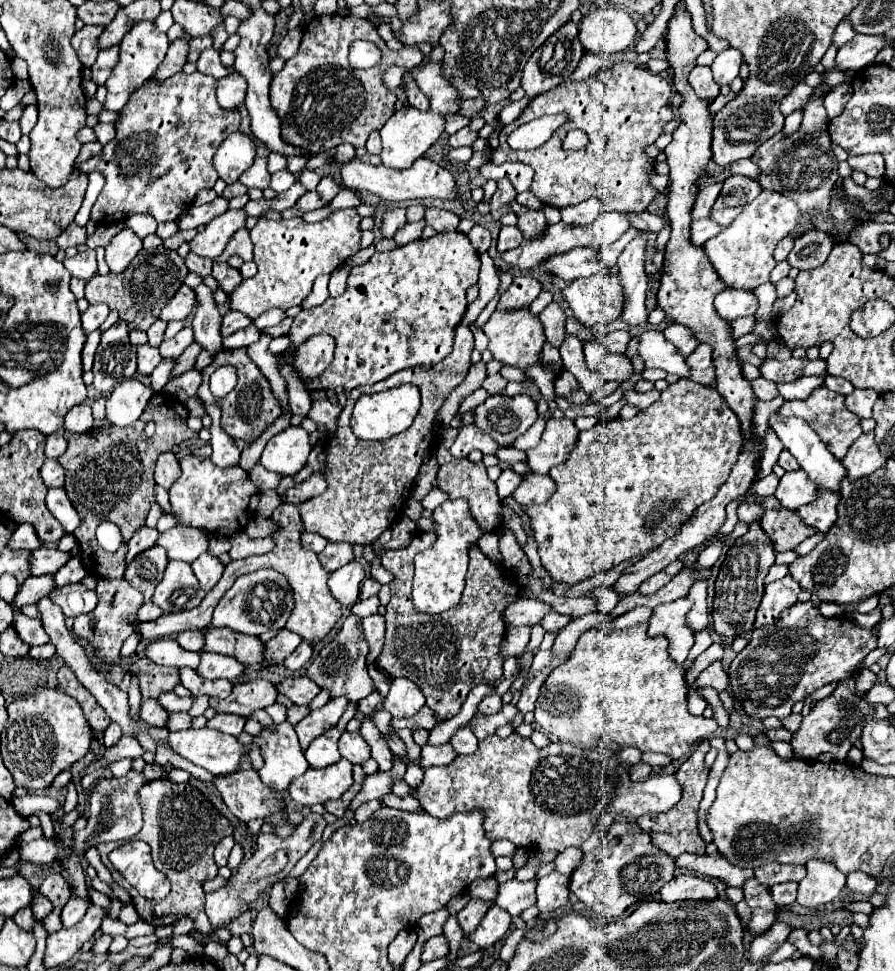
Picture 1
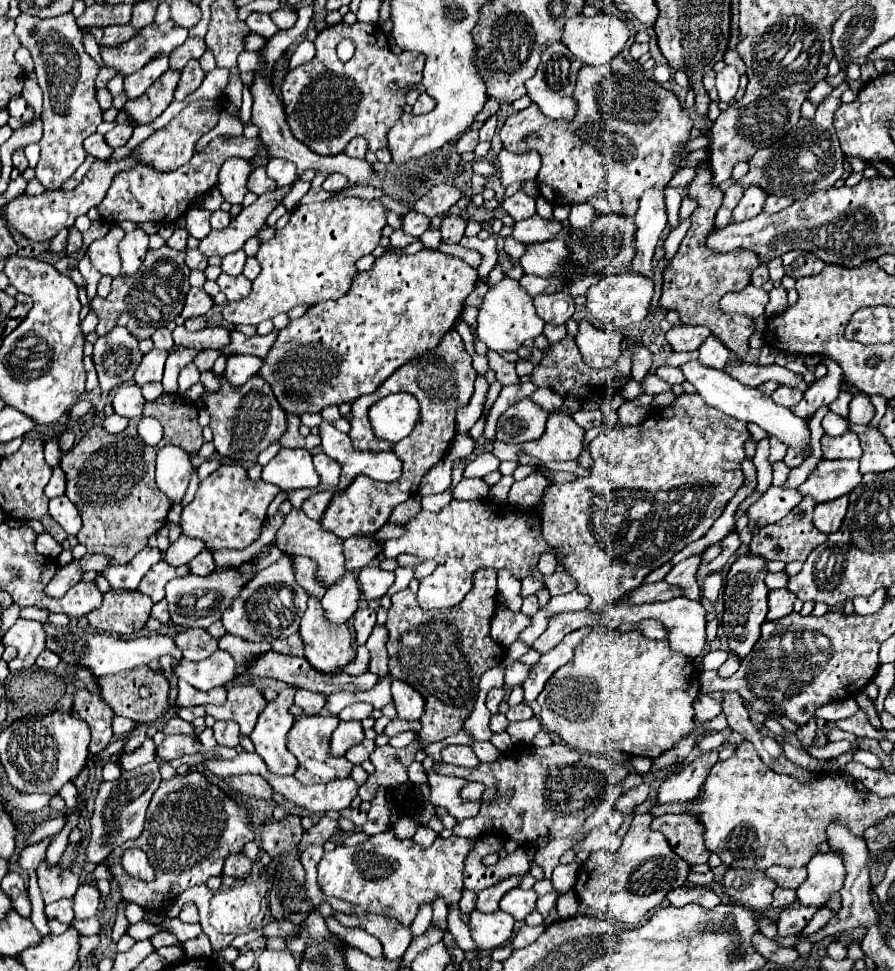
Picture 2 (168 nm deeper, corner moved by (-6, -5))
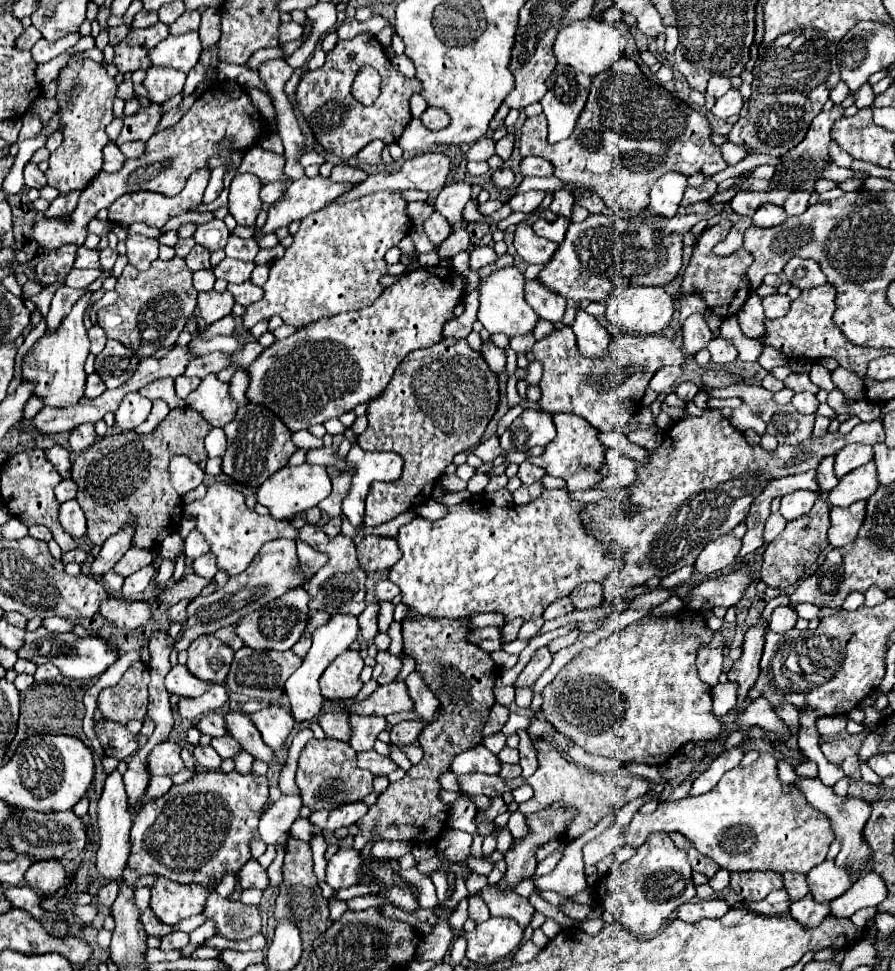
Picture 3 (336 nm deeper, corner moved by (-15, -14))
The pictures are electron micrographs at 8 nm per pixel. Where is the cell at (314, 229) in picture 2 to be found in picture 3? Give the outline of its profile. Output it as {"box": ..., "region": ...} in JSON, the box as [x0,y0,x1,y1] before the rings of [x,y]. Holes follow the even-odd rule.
{"box":[242,191,410,331],"region":[[[380,191],[366,195],[358,201],[344,203],[344,205],[326,205],[322,211],[316,211],[302,219],[302,225],[298,233],[294,235],[292,245],[286,249],[284,257],[276,259],[270,265],[270,279],[264,283],[264,297],[262,301],[248,305],[246,313],[242,317],[242,327],[250,331],[256,323],[268,321],[274,315],[280,315],[286,325],[306,327],[312,321],[318,321],[322,317],[336,315],[340,311],[352,311],[362,309],[370,305],[380,293],[382,287],[378,279],[386,273],[386,261],[384,253],[398,245],[400,239],[410,229],[410,219],[404,211],[406,201],[400,197],[400,191]]]}

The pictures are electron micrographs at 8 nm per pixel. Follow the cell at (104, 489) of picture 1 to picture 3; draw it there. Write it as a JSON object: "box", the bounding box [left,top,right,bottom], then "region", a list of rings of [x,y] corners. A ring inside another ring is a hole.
{"box":[72,407,212,549],"region":[[[184,407],[172,409],[148,435],[136,435],[132,431],[112,433],[84,449],[72,465],[72,479],[78,485],[76,501],[88,519],[86,541],[92,547],[102,547],[104,541],[116,535],[130,519],[138,519],[132,535],[132,547],[138,549],[154,549],[164,537],[176,533],[182,517],[182,499],[168,485],[168,461],[176,453],[188,455],[194,463],[206,461],[204,437],[210,429],[212,425],[196,409]]]}

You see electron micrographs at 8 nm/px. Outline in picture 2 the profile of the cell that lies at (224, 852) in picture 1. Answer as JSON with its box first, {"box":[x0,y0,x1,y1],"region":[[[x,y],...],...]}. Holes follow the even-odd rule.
{"box":[223,854,253,878],"region":[[[231,854],[225,860],[223,874],[233,876],[233,878],[247,878],[251,874],[251,870],[253,870],[253,862],[245,854]]]}

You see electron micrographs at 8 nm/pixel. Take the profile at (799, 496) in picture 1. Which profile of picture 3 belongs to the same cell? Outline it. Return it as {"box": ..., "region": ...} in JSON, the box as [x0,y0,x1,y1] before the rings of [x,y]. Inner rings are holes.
{"box":[826,461,878,507],"region":[[[870,461],[860,469],[854,469],[852,473],[838,479],[838,485],[832,491],[828,491],[826,499],[830,505],[848,507],[856,501],[868,499],[876,491],[876,487],[878,487],[876,467],[874,467],[874,461]]]}

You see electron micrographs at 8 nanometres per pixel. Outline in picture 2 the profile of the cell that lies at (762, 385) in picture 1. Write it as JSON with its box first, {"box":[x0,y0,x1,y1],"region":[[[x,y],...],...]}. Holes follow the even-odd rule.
{"box":[771,386,803,408],"region":[[[779,386],[773,394],[771,394],[773,402],[779,404],[779,406],[785,406],[785,408],[791,408],[795,406],[801,398],[803,398],[803,392],[801,390],[795,390],[791,386]]]}

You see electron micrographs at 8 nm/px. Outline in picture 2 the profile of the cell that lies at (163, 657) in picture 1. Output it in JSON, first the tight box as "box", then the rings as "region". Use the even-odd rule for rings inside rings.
{"box":[43,624,181,676],"region":[[[43,624],[43,630],[47,632],[47,650],[55,652],[61,658],[61,662],[69,666],[87,666],[87,670],[91,670],[95,676],[117,674],[137,666],[147,666],[149,660],[159,660],[165,654],[171,654],[173,660],[181,660],[181,652],[171,636],[151,634],[145,638],[129,640],[129,638],[113,638],[109,634],[99,634],[99,632],[87,632],[79,626],[53,626],[53,624]]]}

